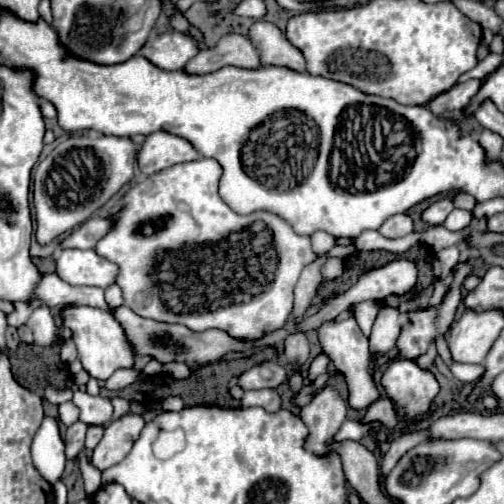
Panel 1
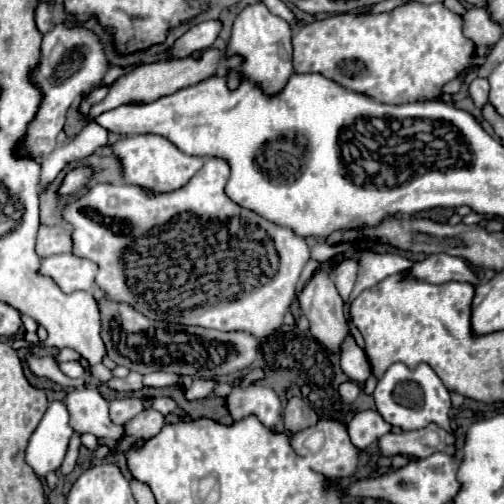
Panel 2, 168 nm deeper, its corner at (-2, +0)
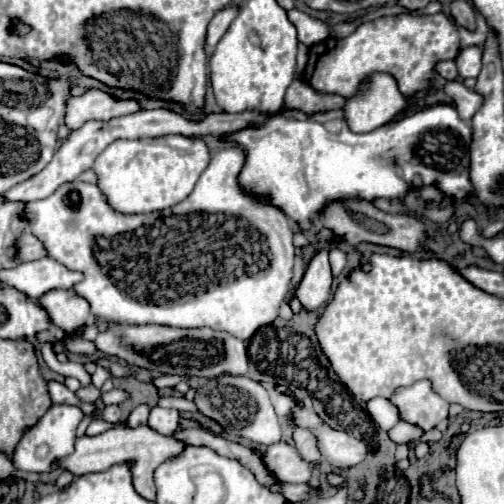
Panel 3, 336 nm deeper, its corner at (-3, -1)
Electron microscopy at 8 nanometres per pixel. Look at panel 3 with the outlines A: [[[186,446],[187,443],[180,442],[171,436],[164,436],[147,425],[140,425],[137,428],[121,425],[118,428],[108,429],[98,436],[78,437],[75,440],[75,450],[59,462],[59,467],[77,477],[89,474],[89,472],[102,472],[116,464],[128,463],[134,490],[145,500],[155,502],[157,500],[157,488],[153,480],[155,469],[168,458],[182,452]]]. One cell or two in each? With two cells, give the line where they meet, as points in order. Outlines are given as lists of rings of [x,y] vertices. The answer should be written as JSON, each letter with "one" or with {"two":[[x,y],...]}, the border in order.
{"A":"one"}

